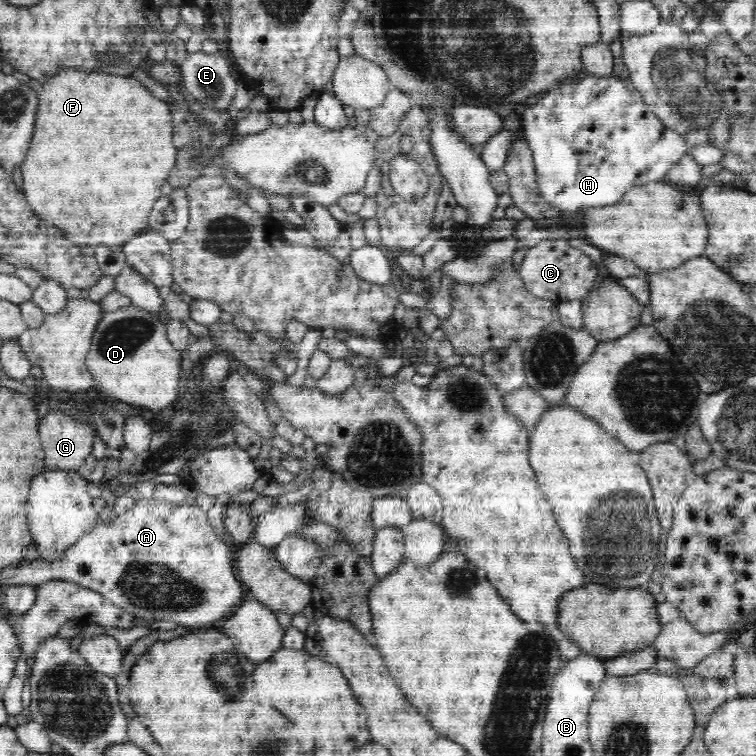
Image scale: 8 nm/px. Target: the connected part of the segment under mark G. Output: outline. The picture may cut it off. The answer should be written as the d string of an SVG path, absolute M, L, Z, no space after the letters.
M50 410L41 420L45 469L76 471L92 452L93 428L62 411Z

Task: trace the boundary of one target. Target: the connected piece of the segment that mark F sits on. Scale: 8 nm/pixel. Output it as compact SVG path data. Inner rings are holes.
M62 70L58 72L50 82L44 84L38 96L38 116L32 136L32 144L28 147L27 155L19 164L23 178L23 193L28 206L36 216L43 218L48 224L54 224L64 231L66 237L80 244L106 244L113 247L122 247L127 240L140 234L141 231L149 230L149 218L154 203L162 196L160 188L166 184L168 174L172 170L177 159L177 148L173 143L173 122L169 109L169 103L154 97L144 86L140 86L134 77L122 78L122 76L110 76L110 74L98 74L98 72L80 72L80 70ZM82 146L128 146L128 148L82 148Z

